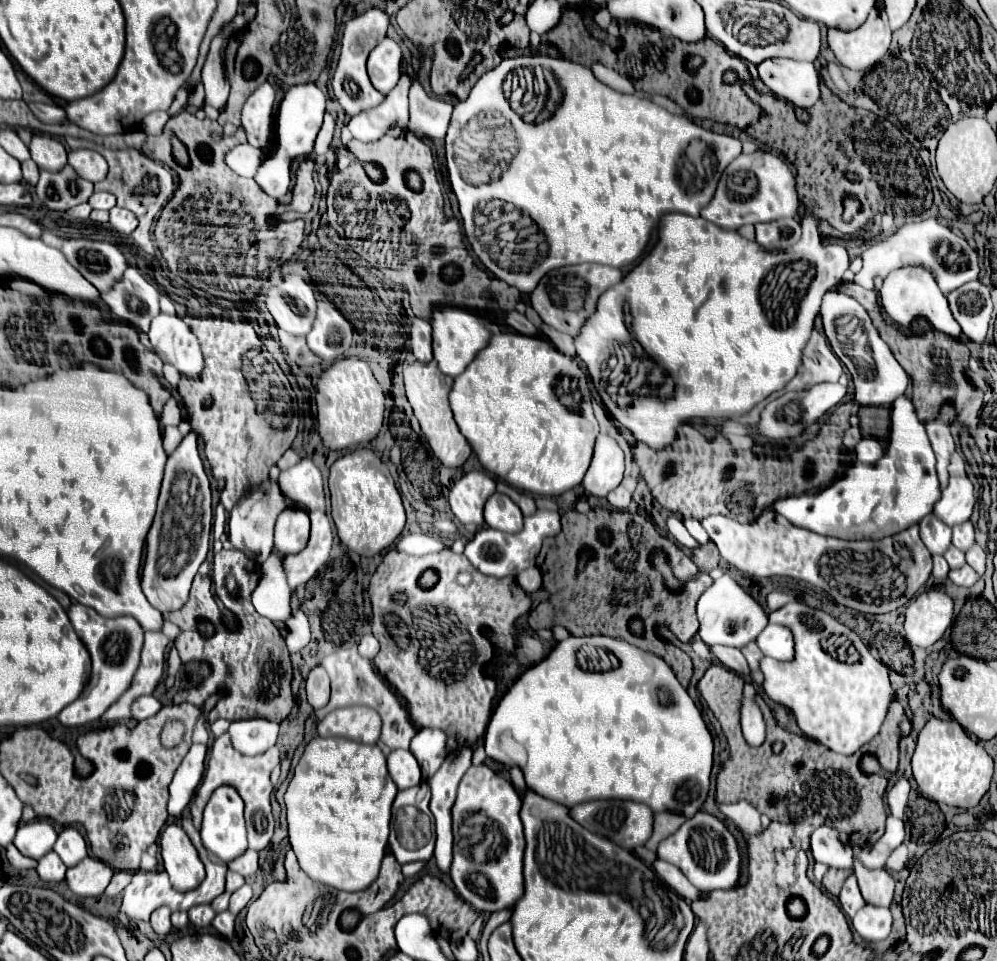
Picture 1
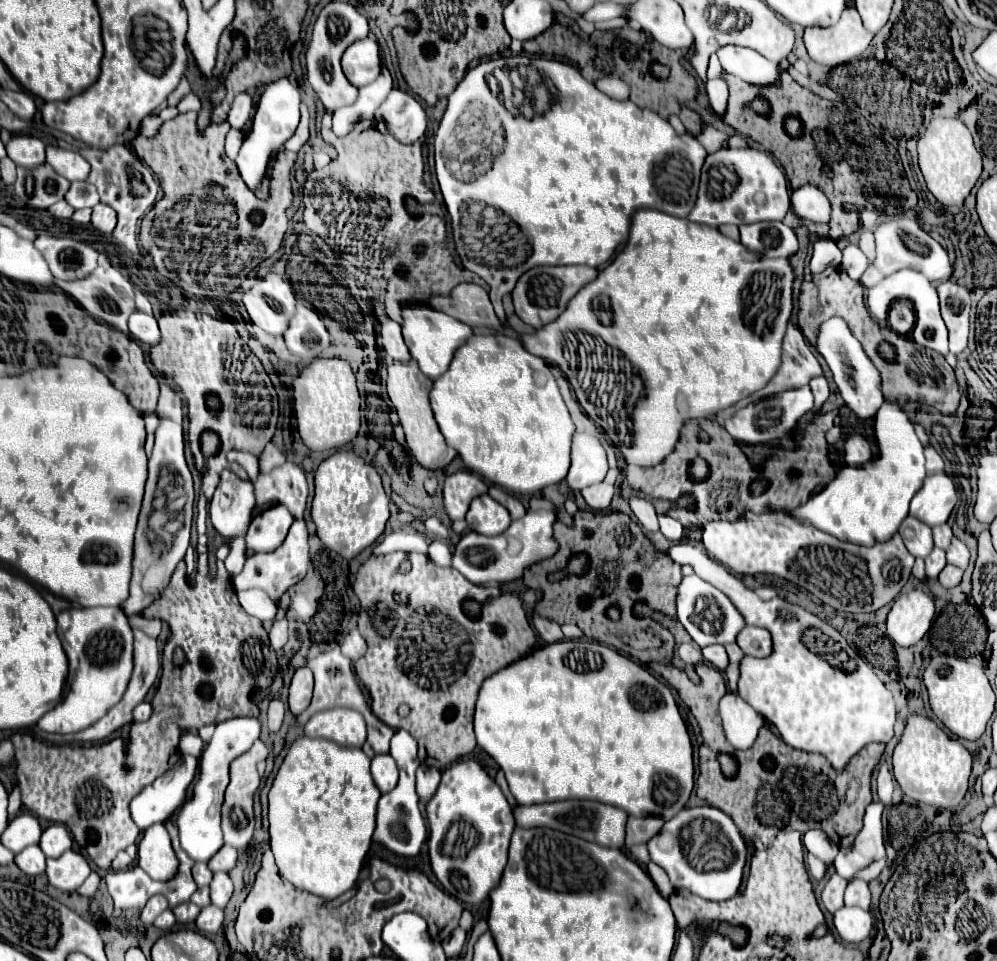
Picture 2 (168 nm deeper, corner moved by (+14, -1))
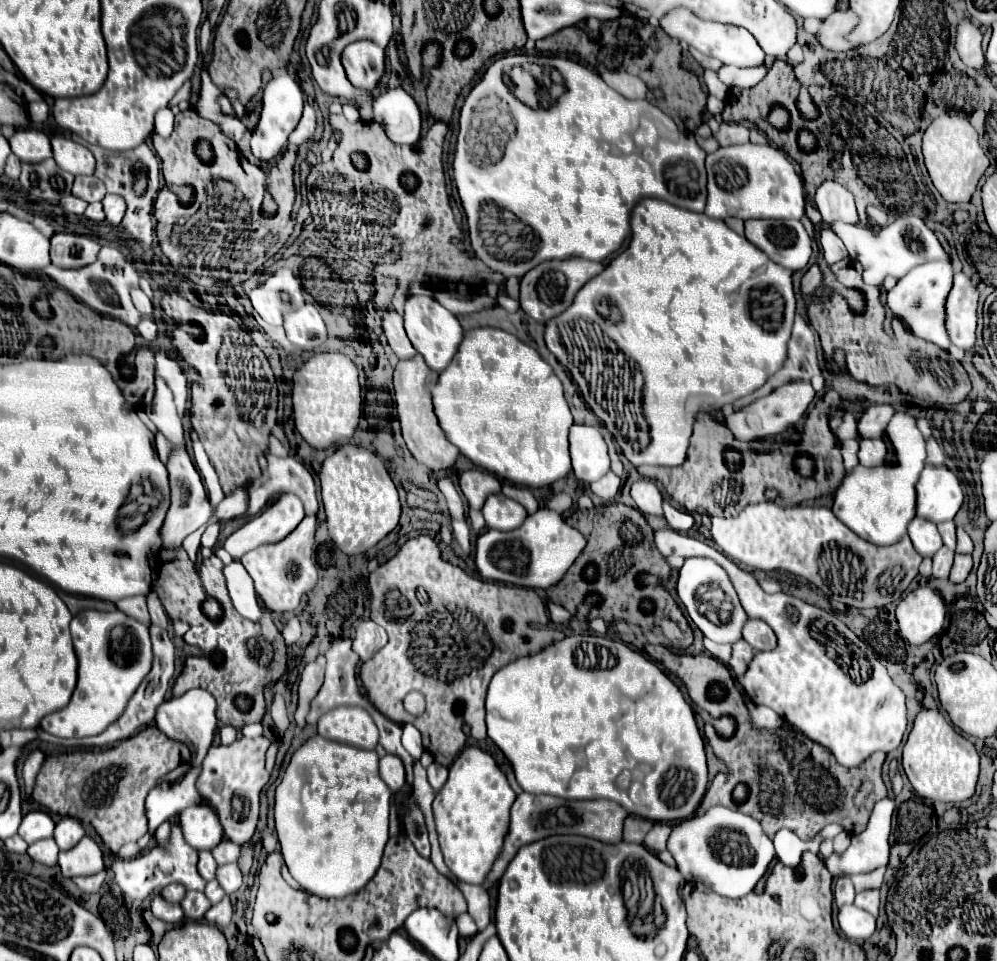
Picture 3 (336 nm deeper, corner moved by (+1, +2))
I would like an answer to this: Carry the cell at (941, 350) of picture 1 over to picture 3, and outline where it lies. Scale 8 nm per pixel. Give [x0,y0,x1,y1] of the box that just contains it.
[807,277,971,407]

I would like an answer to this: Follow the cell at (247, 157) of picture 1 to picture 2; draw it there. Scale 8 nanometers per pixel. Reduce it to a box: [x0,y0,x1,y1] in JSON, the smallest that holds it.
[226,130,244,160]

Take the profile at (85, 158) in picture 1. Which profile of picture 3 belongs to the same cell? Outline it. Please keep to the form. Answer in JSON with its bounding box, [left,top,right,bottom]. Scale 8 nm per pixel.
[51,135,95,175]

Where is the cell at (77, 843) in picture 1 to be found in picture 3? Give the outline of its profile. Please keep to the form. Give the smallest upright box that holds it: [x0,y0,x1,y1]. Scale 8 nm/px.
[55,817,85,849]

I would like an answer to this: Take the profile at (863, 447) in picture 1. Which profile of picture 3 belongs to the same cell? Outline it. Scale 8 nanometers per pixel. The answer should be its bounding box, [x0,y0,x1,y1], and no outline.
[859,439,887,467]

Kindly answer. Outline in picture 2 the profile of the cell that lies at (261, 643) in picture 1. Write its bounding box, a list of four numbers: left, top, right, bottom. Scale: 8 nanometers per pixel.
[142,554,278,732]

